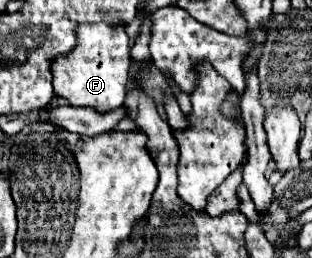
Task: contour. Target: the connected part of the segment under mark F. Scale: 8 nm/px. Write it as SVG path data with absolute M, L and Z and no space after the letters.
M107 23L77 25L77 45L59 57L51 59L53 91L73 107L91 107L97 113L109 113L123 107L125 85L129 79L129 37L123 27Z

